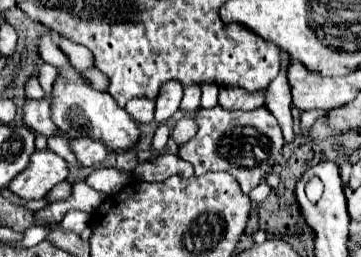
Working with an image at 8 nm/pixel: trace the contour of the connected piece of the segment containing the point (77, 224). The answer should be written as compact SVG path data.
M67 211L61 221L61 229L81 233L89 225L89 219L91 219L91 215L85 211Z

